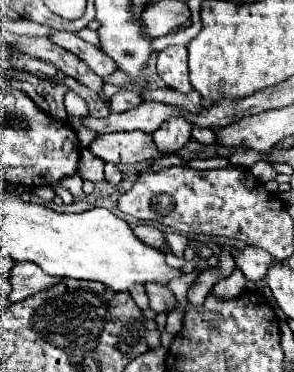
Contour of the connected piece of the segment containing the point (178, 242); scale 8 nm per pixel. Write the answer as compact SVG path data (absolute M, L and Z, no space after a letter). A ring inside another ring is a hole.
M165 232L164 237L172 252L177 257L182 257L189 240L178 233Z

